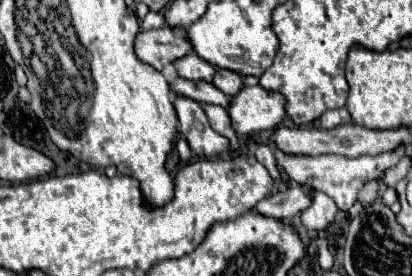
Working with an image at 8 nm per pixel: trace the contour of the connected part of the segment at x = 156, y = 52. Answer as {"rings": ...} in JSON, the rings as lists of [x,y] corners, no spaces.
{"rings":[[[161,27],[151,31],[141,31],[135,39],[135,53],[141,61],[163,69],[167,63],[173,63],[193,51],[187,31],[183,27]]]}

